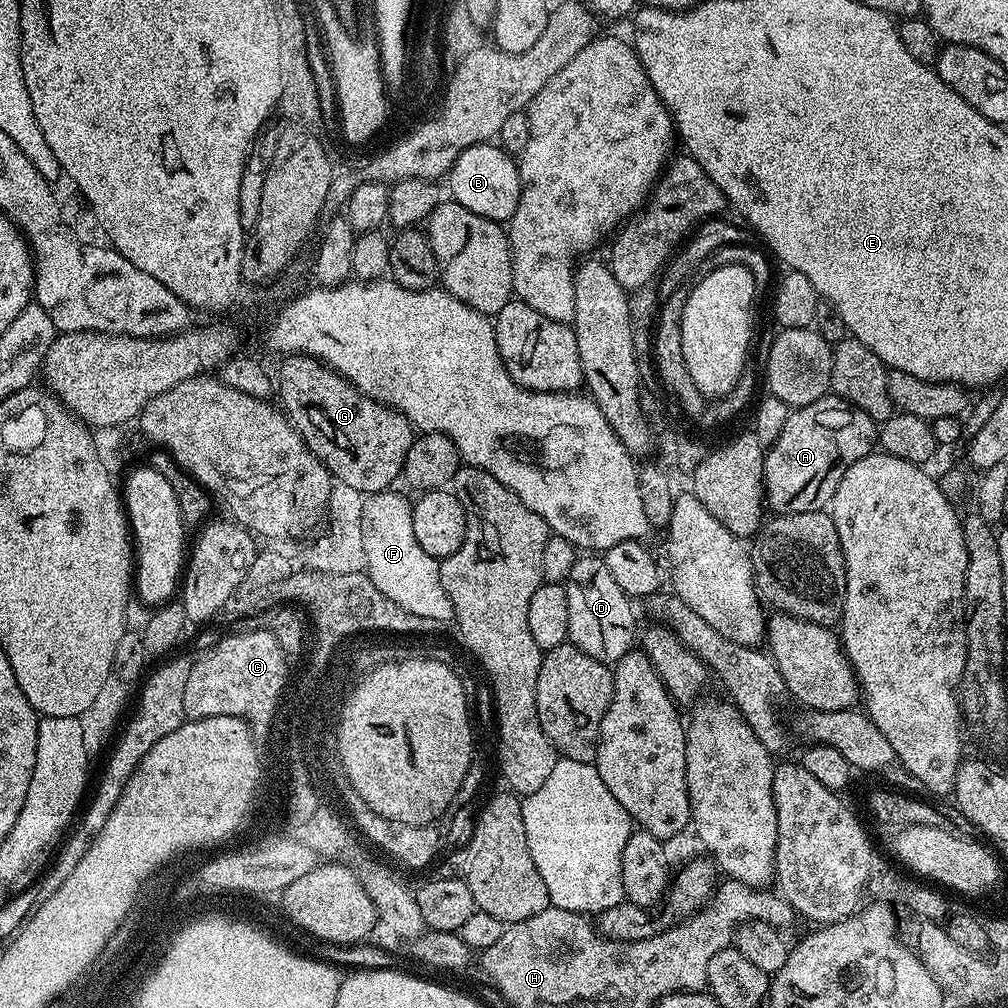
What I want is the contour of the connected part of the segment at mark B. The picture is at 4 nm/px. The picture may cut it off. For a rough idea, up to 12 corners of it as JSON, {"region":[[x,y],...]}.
{"region":[[499,143],[458,154],[446,175],[455,203],[507,222],[520,165]]}

